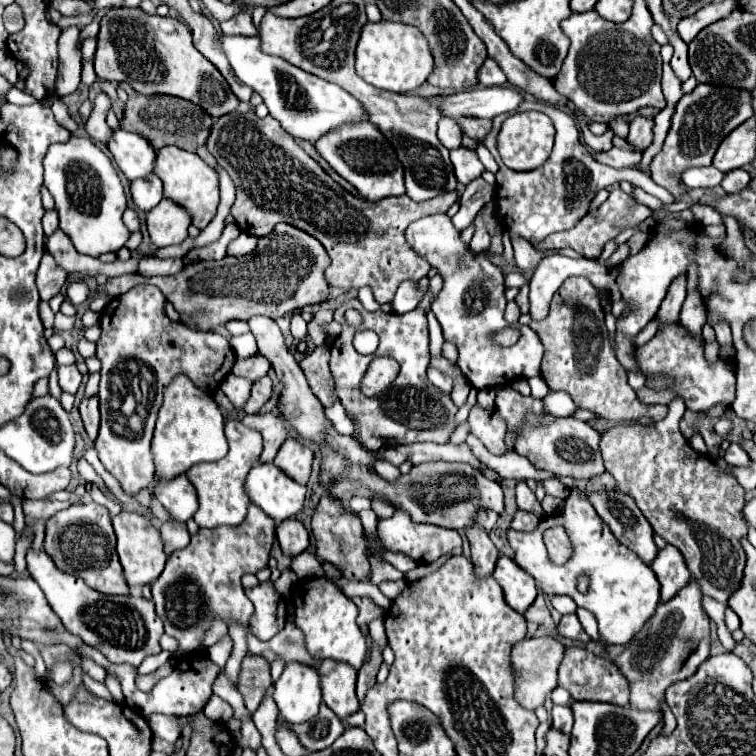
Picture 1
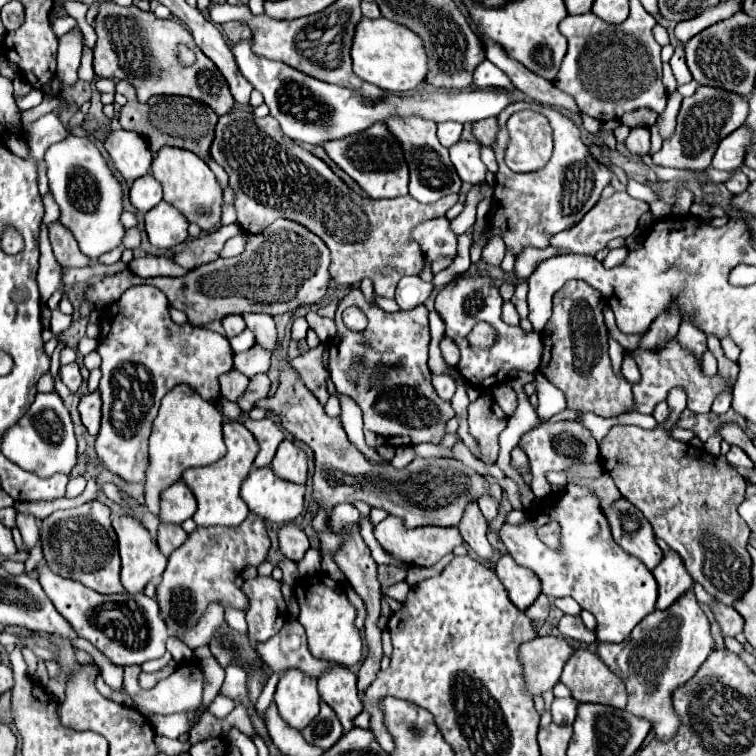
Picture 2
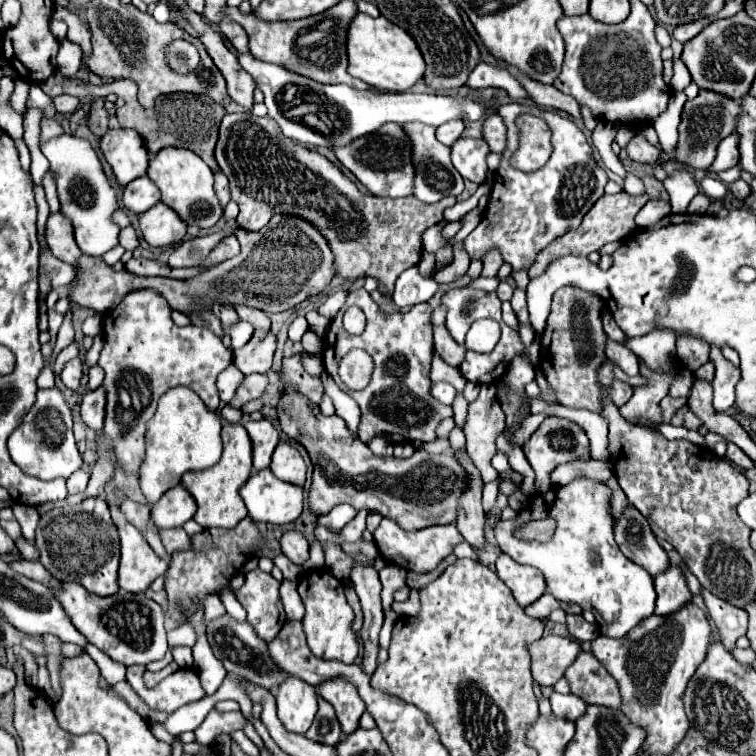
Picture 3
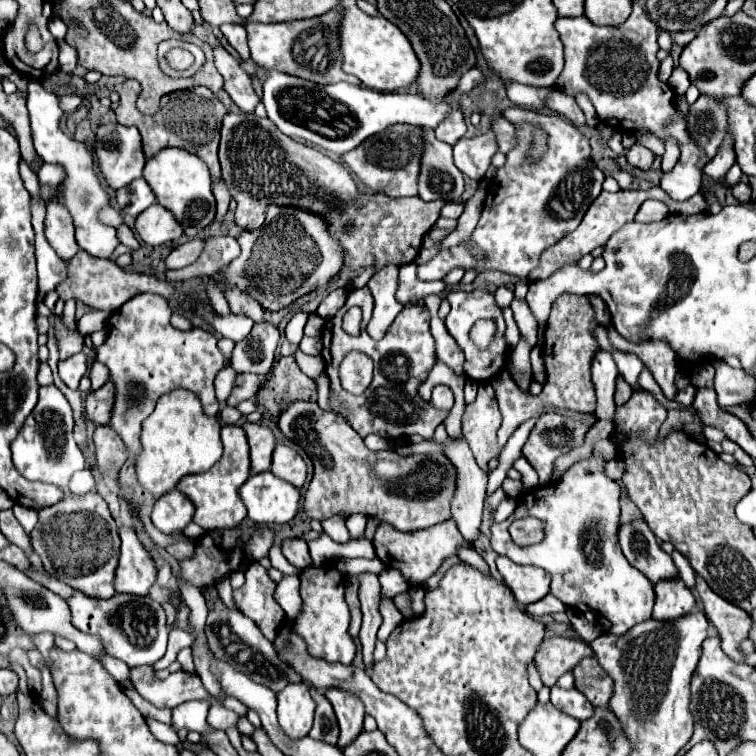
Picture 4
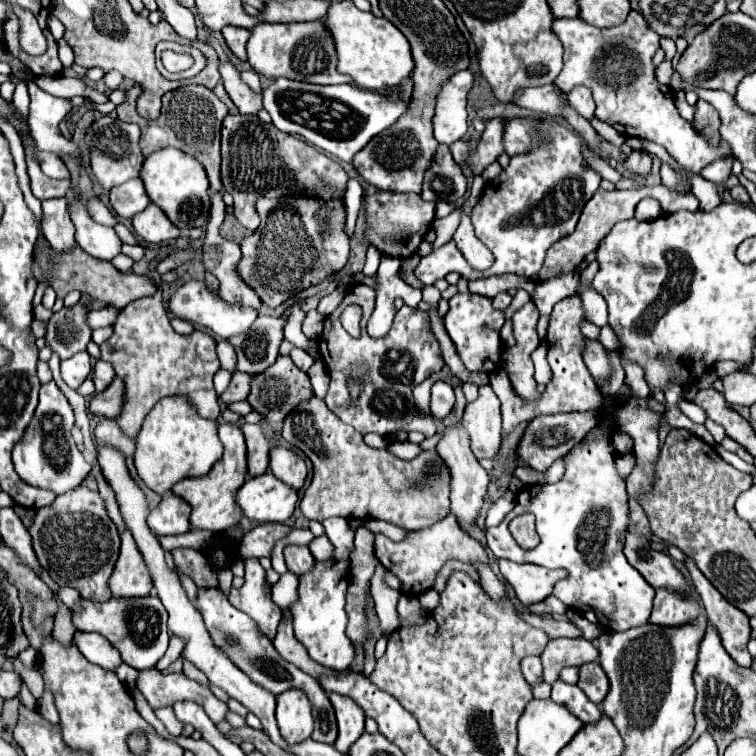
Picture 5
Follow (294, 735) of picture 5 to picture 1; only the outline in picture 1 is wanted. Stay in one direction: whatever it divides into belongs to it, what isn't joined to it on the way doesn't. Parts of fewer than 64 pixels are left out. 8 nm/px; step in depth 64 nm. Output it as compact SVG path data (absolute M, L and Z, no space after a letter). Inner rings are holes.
M292 662L286 664L282 676L274 682L274 702L278 704L280 718L288 720L290 724L302 724L318 714L318 706L322 702L322 686L320 686L320 674L318 668L312 668L308 664Z

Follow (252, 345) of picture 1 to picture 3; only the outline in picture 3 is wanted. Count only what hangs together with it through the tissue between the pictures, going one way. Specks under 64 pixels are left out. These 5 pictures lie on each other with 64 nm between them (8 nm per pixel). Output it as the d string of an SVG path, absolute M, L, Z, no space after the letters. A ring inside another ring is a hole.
M238 322L236 326L230 328L230 336L232 336L232 350L242 348L244 344L248 344L248 340L252 338L254 328L248 322Z

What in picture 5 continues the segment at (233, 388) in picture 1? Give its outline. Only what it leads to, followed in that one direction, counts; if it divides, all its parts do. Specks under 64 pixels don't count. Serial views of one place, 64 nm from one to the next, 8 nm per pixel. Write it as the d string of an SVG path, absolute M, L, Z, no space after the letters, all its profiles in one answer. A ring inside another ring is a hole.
M218 370L218 372L214 374L214 388L216 388L218 396L222 396L222 394L226 392L230 380L232 380L232 372L228 372L228 370Z

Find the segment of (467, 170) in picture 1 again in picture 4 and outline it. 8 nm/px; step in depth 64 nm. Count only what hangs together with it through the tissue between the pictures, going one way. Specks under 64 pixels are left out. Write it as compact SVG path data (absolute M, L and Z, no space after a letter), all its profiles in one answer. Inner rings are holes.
M492 132L474 136L474 138L460 138L454 144L456 168L464 176L478 180L478 182L484 178L494 154L496 154L496 140L494 140Z

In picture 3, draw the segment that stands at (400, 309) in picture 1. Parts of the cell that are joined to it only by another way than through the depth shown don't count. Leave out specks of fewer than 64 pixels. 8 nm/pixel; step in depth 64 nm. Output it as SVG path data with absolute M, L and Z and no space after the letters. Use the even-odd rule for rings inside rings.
M414 266L404 270L396 280L396 290L392 300L400 308L412 308L416 304L428 302L436 290L438 284L434 282L434 278L424 278L420 275L418 266Z

